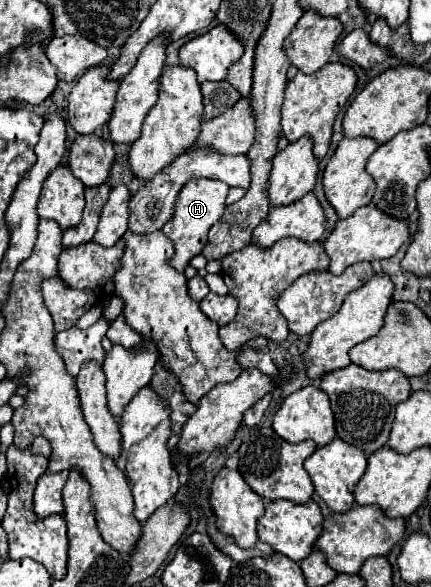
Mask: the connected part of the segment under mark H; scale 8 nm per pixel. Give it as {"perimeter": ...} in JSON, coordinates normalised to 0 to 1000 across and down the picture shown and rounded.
{"perimeter":[[[441,305],[432,319],[422,319],[408,346],[404,346],[404,366],[399,373],[376,387],[376,397],[399,407],[408,434],[394,445],[394,451],[427,465],[445,438],[464,434],[473,424],[473,414],[483,411],[483,394],[506,373],[520,366],[524,356],[524,332],[529,332],[529,315],[515,308],[492,308],[492,305]]]}

